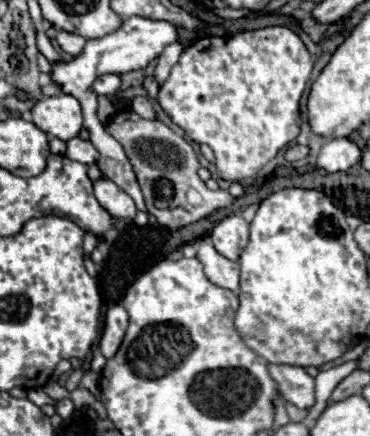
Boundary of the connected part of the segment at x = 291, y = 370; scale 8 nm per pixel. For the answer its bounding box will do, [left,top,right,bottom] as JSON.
[270,366,314,408]

